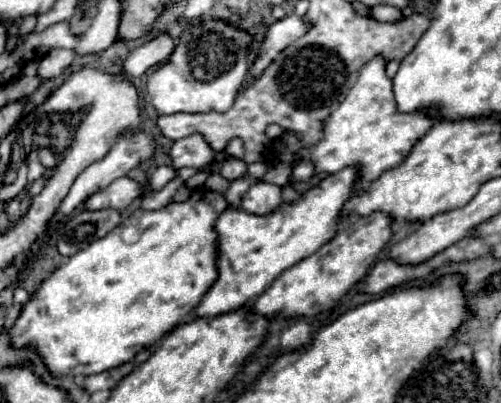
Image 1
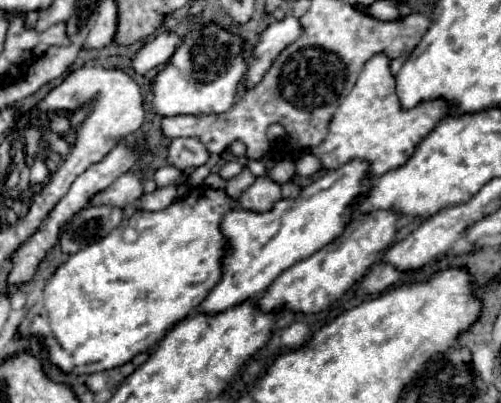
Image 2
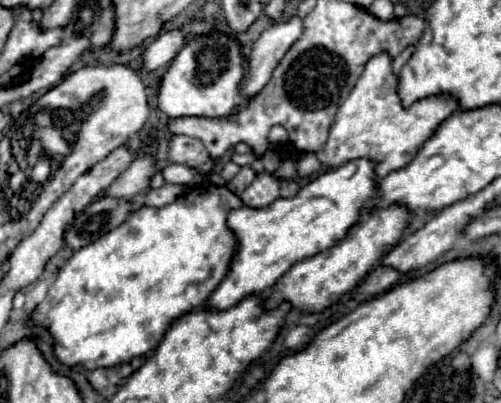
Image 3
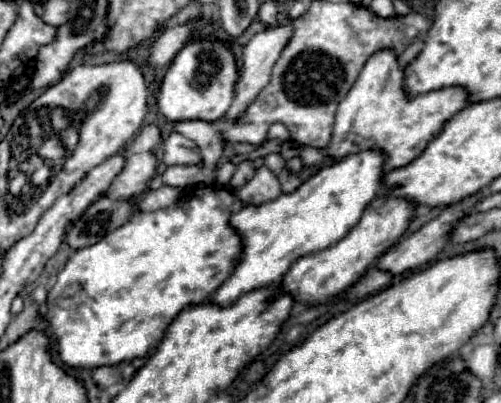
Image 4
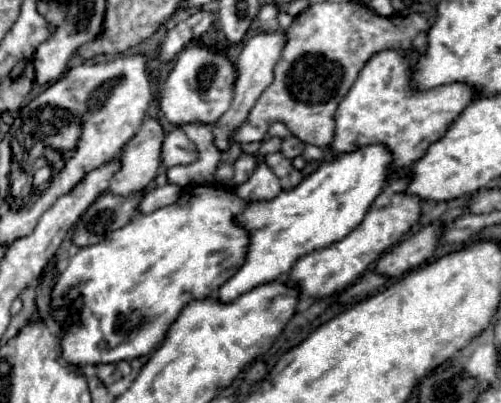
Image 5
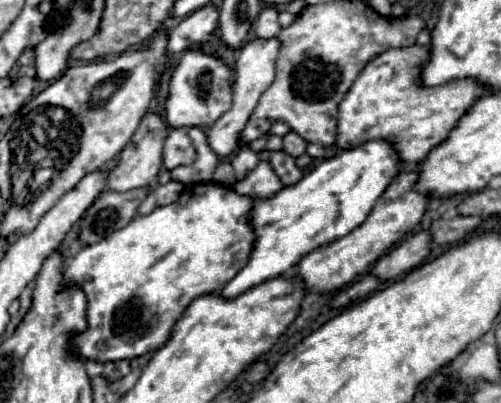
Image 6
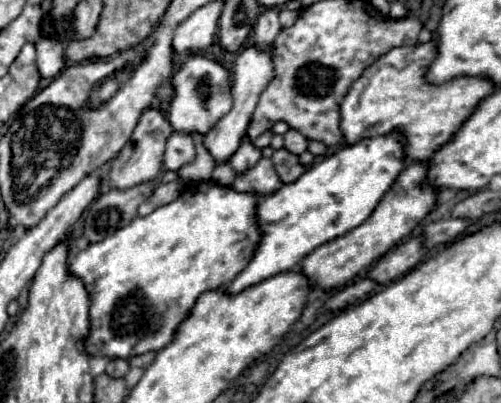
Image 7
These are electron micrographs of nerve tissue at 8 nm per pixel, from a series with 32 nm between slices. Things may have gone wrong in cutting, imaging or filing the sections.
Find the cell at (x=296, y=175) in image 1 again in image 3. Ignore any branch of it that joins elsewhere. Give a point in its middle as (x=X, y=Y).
(x=307, y=163)

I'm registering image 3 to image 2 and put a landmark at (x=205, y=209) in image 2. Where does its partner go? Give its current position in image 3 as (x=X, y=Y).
(x=208, y=206)

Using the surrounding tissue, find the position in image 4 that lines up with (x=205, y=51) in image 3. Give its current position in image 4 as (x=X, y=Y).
(x=203, y=51)

